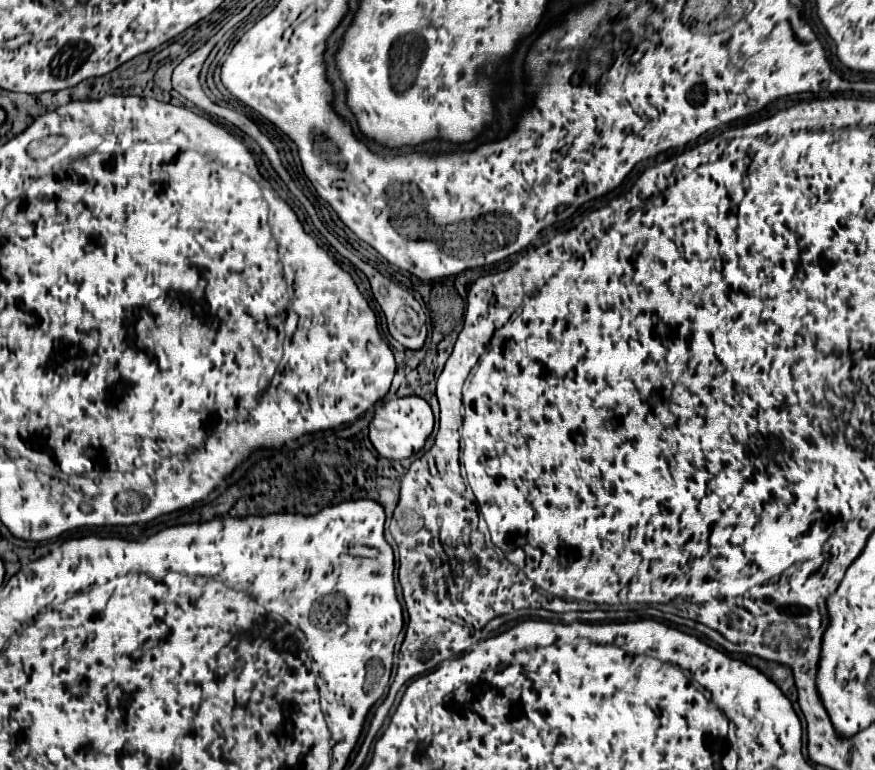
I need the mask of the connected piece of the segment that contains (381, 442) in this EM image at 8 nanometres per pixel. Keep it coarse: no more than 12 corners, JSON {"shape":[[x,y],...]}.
{"shape":[[422,397],[376,407],[370,441],[386,459],[424,447],[434,415]]}

